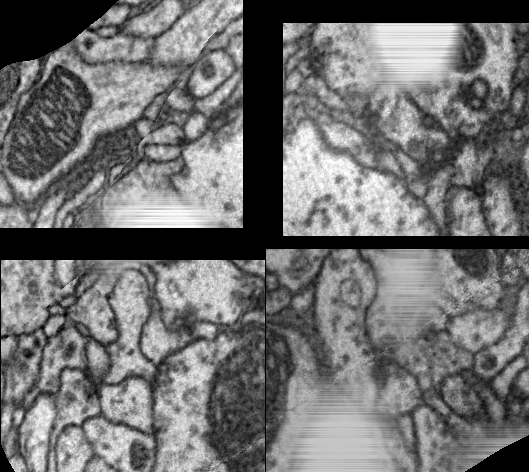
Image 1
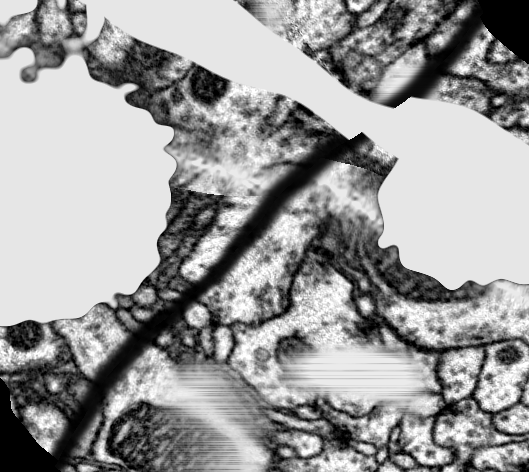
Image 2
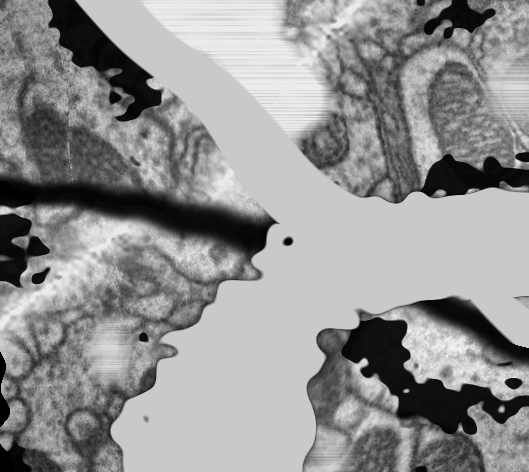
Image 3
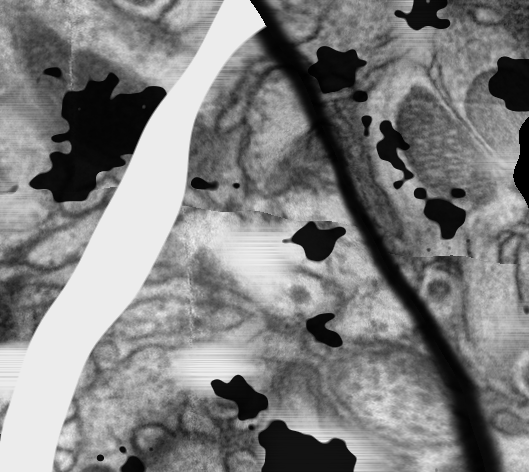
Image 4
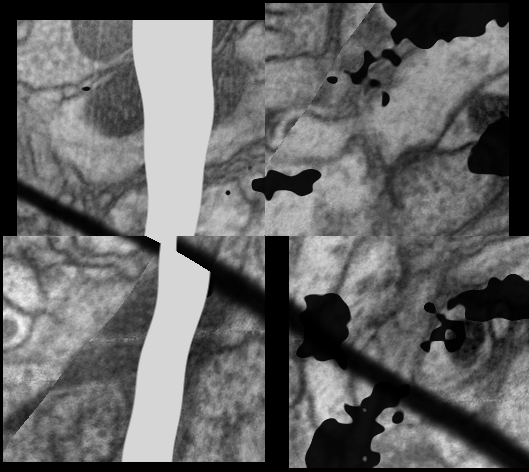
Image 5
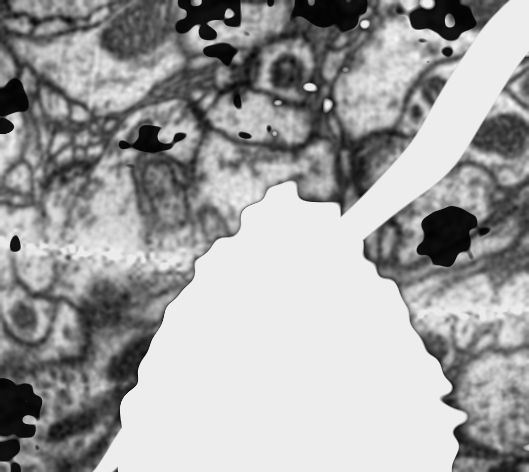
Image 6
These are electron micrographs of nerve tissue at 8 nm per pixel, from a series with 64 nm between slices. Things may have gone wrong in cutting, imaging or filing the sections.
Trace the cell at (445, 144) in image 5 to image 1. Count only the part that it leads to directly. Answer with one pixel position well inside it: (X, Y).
(473, 38)

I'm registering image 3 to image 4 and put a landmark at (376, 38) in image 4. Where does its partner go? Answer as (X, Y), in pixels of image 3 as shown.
(404, 2)

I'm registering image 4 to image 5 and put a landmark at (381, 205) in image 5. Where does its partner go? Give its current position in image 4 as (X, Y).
(376, 341)

